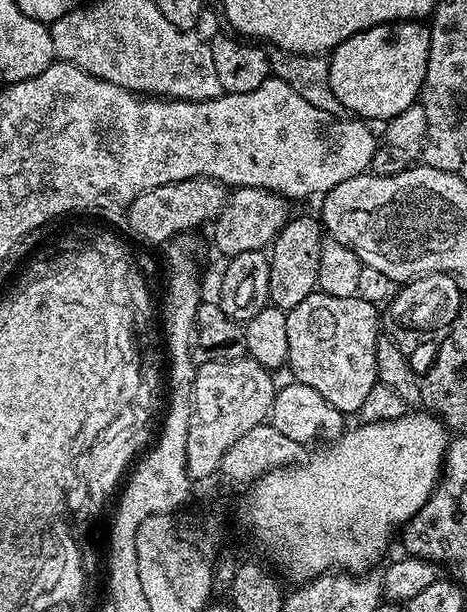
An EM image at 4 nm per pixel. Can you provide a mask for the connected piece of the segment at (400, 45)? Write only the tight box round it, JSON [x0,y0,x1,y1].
[329,20,429,123]

